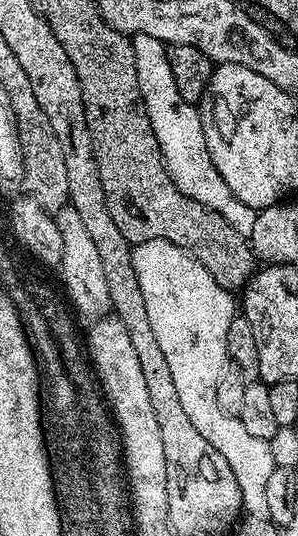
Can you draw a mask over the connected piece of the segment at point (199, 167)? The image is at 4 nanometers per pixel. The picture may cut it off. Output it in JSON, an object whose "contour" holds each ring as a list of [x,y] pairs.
{"contour":[[[137,34],[131,38],[133,60],[137,68],[137,84],[141,88],[143,107],[147,109],[149,124],[153,124],[153,136],[157,136],[157,144],[161,148],[161,156],[173,184],[189,200],[197,200],[197,204],[205,204],[213,212],[217,212],[236,232],[250,236],[253,232],[256,210],[249,204],[241,204],[237,196],[233,196],[229,184],[221,180],[221,172],[213,164],[213,156],[209,156],[209,148],[205,144],[203,131],[203,115],[200,107],[194,102],[186,102],[177,92],[177,84],[173,80],[173,71],[169,69],[167,46],[153,36]]]}

